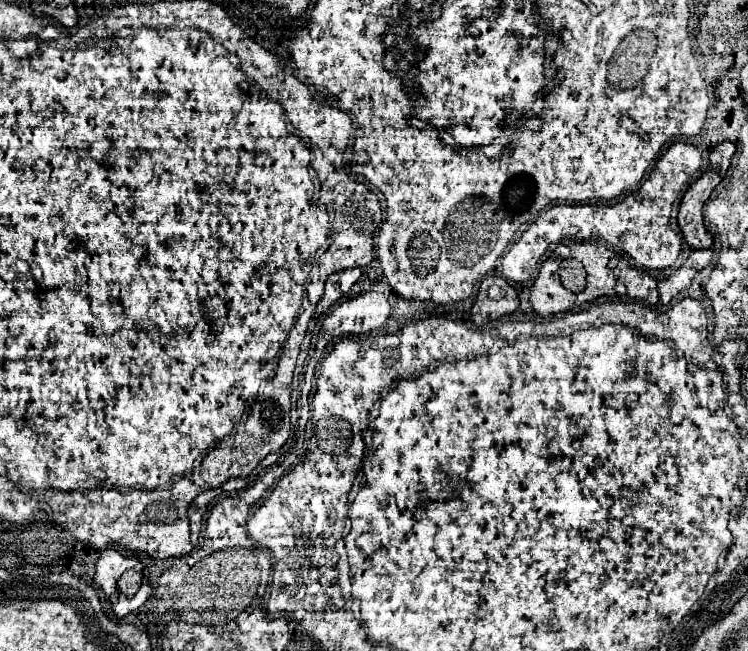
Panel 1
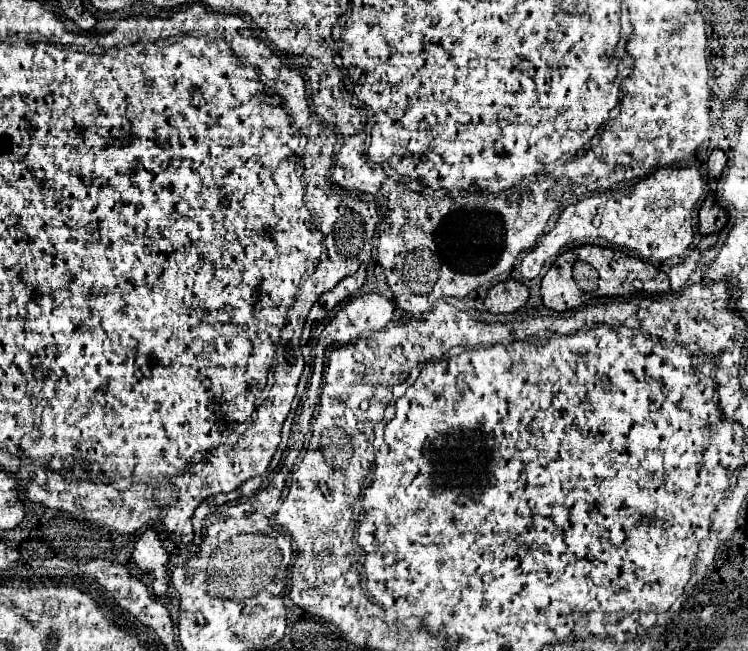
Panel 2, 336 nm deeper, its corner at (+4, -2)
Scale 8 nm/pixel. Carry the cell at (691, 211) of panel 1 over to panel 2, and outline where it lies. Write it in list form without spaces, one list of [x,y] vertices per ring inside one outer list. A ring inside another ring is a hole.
[[[707,200],[701,208],[699,208],[699,232],[703,236],[707,234],[715,234],[721,232],[723,226],[727,222],[727,214],[723,208],[719,208],[715,202]]]

